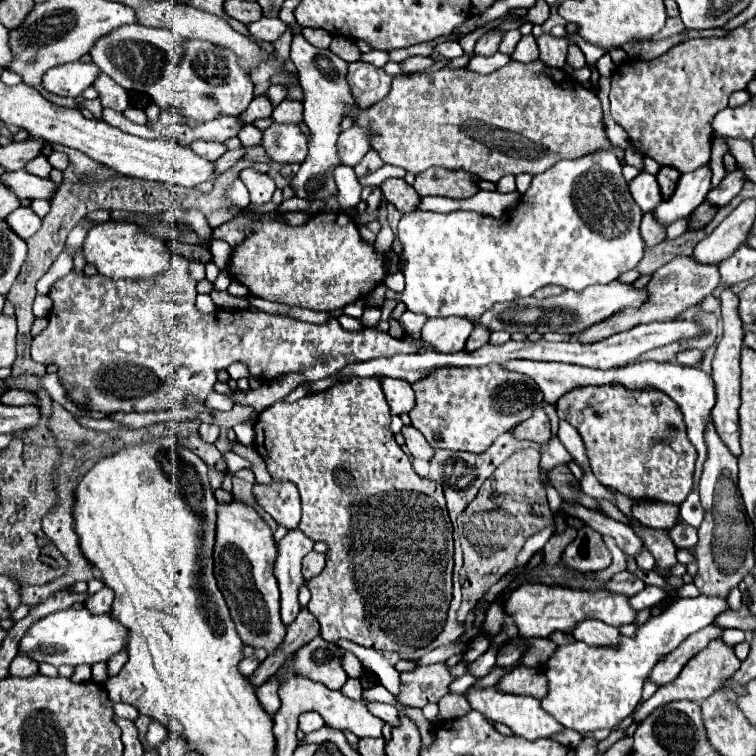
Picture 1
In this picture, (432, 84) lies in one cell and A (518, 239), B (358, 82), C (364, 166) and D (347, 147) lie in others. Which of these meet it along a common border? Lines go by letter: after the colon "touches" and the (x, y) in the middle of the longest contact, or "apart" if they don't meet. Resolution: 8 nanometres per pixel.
A: touches (571, 158)
B: touches (377, 101)
C: touches (378, 154)
D: touches (366, 134)

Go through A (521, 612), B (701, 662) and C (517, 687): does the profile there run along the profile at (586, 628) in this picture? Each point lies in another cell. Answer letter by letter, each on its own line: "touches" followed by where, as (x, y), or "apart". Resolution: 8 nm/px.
A: touches (594, 619)
B: apart
C: apart

